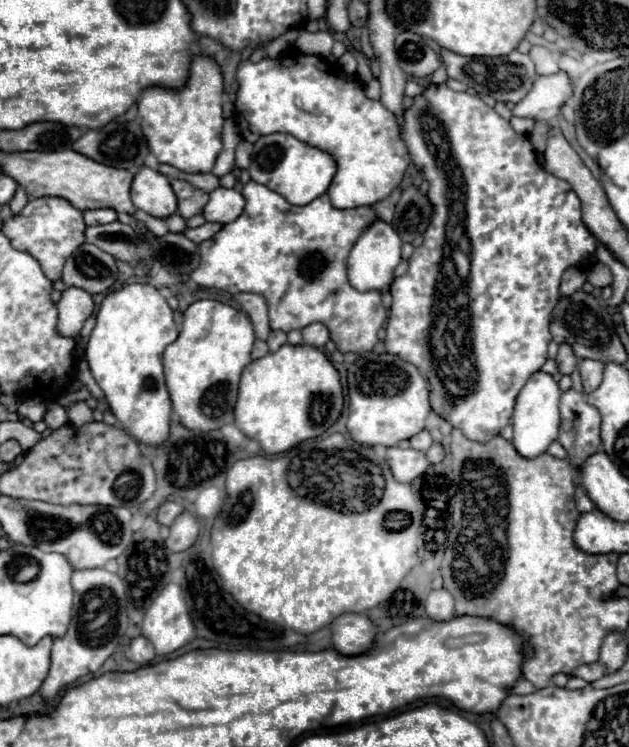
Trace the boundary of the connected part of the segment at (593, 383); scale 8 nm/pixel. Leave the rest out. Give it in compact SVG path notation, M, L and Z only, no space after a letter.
M581 360L579 372L581 372L585 394L591 394L601 384L603 370L605 370L605 364L599 360Z

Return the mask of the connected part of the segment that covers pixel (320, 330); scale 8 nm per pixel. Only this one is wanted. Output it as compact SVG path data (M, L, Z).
M315 322L315 324L309 324L307 328L301 330L303 334L303 344L309 344L309 346L315 346L315 348L323 348L329 340L329 328L321 322Z

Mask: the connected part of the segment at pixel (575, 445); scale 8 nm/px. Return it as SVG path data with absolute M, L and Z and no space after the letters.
M565 390L559 400L561 428L559 442L569 454L571 466L581 466L587 456L601 448L599 412L587 402L587 396L577 390Z

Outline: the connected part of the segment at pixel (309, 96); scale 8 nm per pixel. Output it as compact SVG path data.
M299 52L287 54L285 58L279 60L265 58L257 64L247 60L239 64L237 82L239 82L239 92L235 100L235 118L247 142L255 142L259 136L265 134L285 132L293 134L301 142L313 144L335 156L337 174L327 190L331 204L335 208L343 210L343 208L373 206L375 202L385 200L393 190L399 188L405 170L409 166L409 154L401 140L399 120L381 102L369 100L363 92L363 84L359 82L359 78L353 74L345 74L339 64Z

